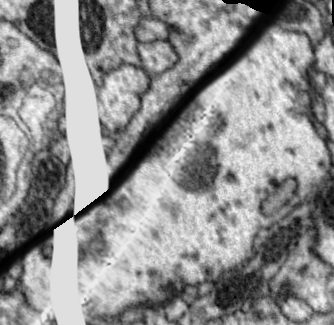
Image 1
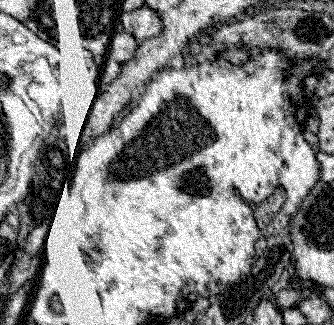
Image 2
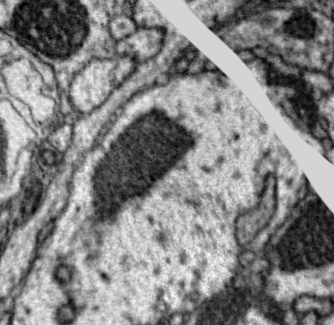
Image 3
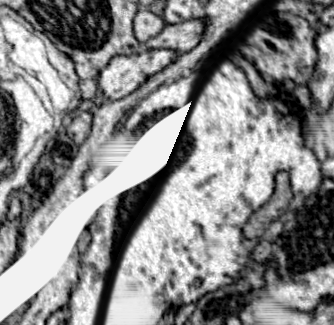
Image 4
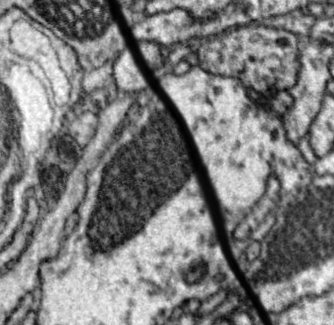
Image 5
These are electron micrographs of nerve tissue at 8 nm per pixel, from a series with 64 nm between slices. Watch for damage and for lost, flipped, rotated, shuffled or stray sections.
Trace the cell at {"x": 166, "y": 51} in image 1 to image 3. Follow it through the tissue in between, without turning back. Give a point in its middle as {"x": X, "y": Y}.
{"x": 145, "y": 43}

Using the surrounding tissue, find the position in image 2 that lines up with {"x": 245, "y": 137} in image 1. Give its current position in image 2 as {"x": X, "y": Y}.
{"x": 243, "y": 152}

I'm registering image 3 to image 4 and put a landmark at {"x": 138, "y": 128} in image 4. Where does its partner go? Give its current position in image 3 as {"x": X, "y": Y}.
{"x": 117, "y": 140}

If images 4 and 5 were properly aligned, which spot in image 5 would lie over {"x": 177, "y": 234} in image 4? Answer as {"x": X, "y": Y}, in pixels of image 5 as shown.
{"x": 203, "y": 226}

